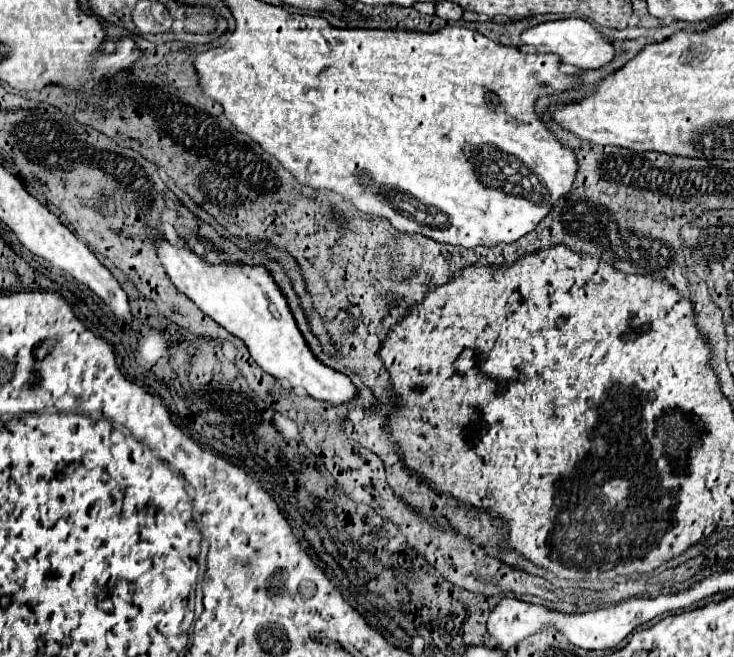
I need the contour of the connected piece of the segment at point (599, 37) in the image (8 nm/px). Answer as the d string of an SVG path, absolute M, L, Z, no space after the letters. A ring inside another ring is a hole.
M570 17L570 19L558 19L558 21L546 21L540 25L534 25L520 33L520 41L534 47L540 53L554 53L560 57L562 63L574 65L578 69L596 69L606 65L614 57L614 47L610 39L604 39L602 33L598 33L588 21Z

